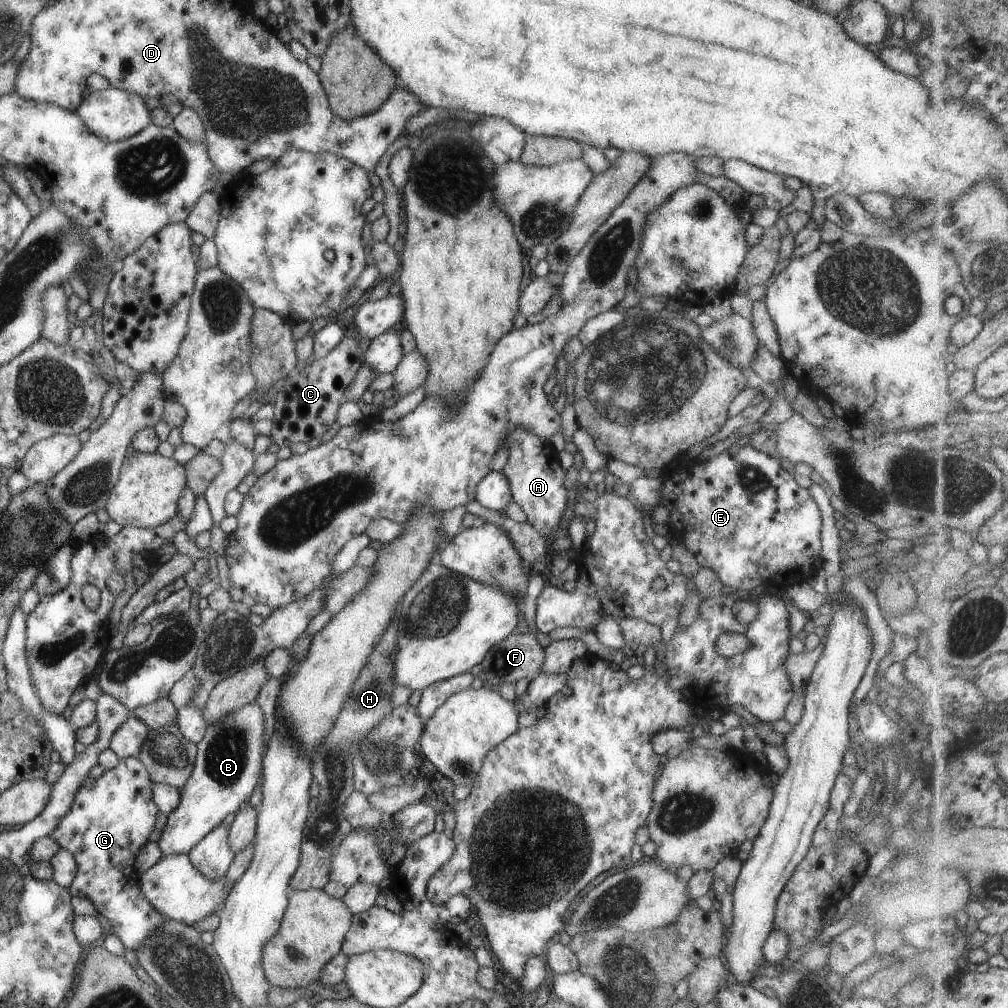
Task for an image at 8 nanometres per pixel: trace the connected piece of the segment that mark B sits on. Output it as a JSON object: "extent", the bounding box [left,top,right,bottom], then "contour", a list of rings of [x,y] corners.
{"extent":[157,701,266,857],"contour":[[[255,701],[205,727],[203,738],[195,744],[196,755],[189,778],[179,789],[178,804],[166,815],[157,841],[161,857],[186,855],[227,814],[233,814],[241,802],[249,798],[259,780],[263,737],[266,736],[264,730],[263,712]]]}

